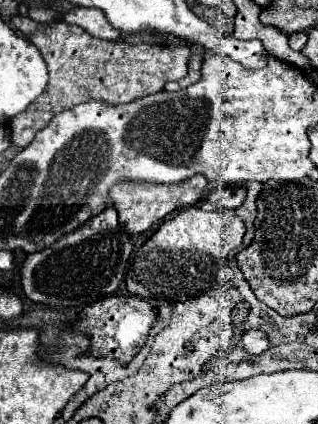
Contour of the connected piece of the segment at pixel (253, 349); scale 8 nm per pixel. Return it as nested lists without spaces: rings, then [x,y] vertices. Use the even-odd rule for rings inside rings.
[[[254,329],[252,331],[246,331],[244,337],[242,337],[242,345],[252,355],[260,355],[260,353],[264,353],[270,347],[266,333],[260,331],[260,329],[258,331],[254,331]]]

